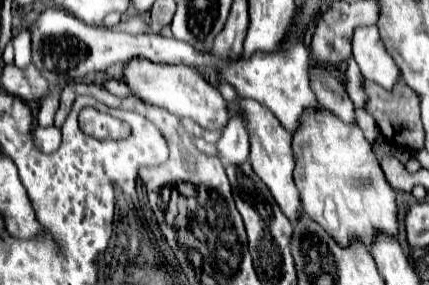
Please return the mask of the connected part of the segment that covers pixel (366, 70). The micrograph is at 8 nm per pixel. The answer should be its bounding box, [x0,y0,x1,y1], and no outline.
[354,28,400,90]

